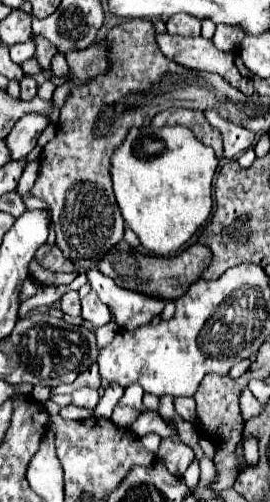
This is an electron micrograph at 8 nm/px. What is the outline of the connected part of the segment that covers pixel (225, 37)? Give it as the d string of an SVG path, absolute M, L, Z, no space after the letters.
M217 26L215 36L213 36L213 44L221 52L237 52L237 48L239 48L239 44L241 44L243 38L245 38L245 34L239 28Z

